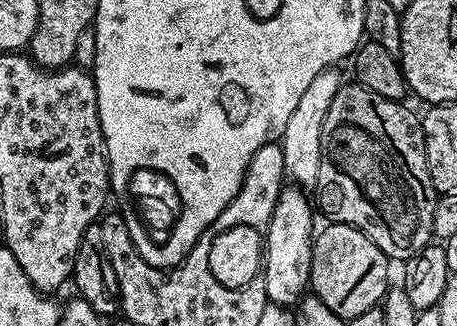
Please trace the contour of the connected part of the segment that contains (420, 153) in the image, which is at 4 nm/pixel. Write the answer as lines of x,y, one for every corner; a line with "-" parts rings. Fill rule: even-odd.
343,83
340,91
336,91
336,99
332,99
332,107
328,107
328,119
324,119
324,131
322,132
322,154
320,155
320,175
318,176
318,187
316,190
316,205
327,218
330,223
340,225
350,225
353,229
358,229
368,239
372,239
372,243
376,243
376,247
380,247
380,251
391,262
399,261
405,263
425,247
431,244
434,237
434,228
432,227
432,219
434,212
438,206
439,192
434,188
432,179
428,175
428,163
426,162
426,144
424,143
424,131
419,114
414,114
412,110
405,109
402,101
393,101
392,99
384,99
384,95
376,95
372,91
368,91
363,85
357,83

